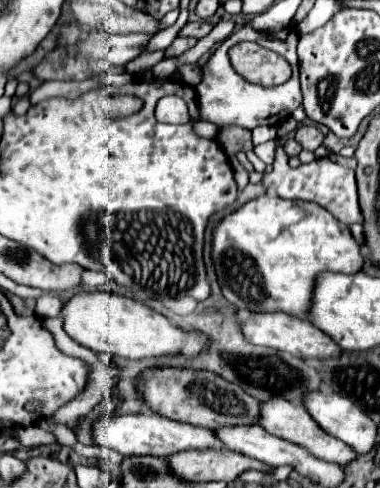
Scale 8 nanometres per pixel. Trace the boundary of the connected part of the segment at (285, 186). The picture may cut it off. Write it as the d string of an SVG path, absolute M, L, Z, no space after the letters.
M277 146L272 172L266 170L264 162L256 158L256 154L250 150L248 160L254 164L254 170L262 174L262 186L270 192L274 192L280 198L288 200L306 200L306 202L316 202L322 208L326 208L334 218L338 218L342 224L352 226L352 224L364 224L364 216L358 204L358 188L356 188L356 178L354 170L340 166L328 158L316 158L310 164L300 164L298 168L290 168L286 160L286 152L283 146Z

